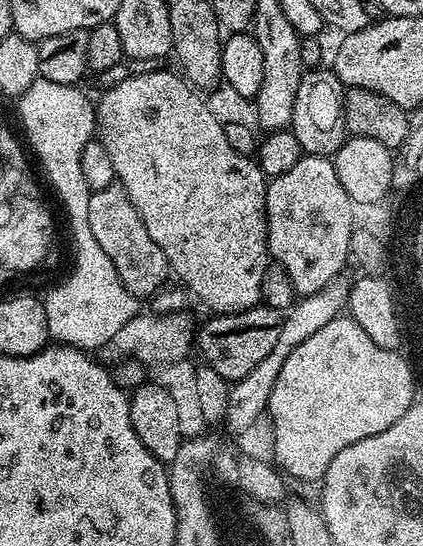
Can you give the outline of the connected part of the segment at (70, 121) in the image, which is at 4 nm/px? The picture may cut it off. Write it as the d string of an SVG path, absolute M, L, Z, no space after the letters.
M39 77L17 102L18 117L26 128L26 137L46 172L52 188L58 192L70 229L74 232L74 270L44 297L48 315L48 331L57 344L71 345L73 349L95 351L109 346L112 335L138 316L139 298L124 287L112 259L104 255L104 247L96 243L92 227L88 227L88 199L92 190L84 179L82 156L84 147L96 133L96 109L78 85L61 85Z

